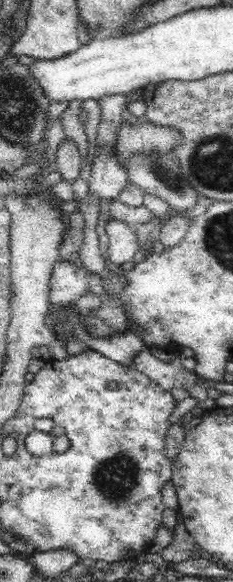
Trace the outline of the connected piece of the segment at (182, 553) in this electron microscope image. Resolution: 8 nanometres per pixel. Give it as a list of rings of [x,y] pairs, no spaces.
[[[178,516],[175,526],[171,530],[171,542],[160,551],[167,562],[185,562],[191,557],[202,557],[203,550],[193,540],[192,535],[184,528],[184,518]]]

